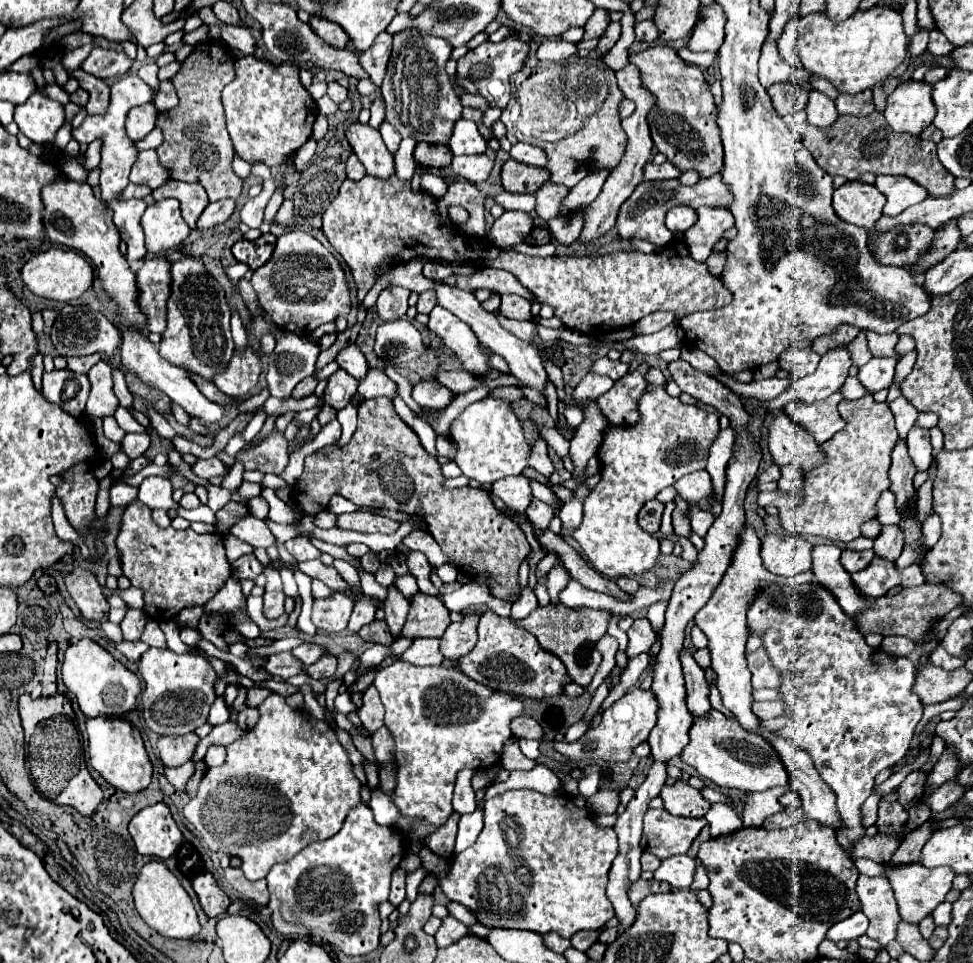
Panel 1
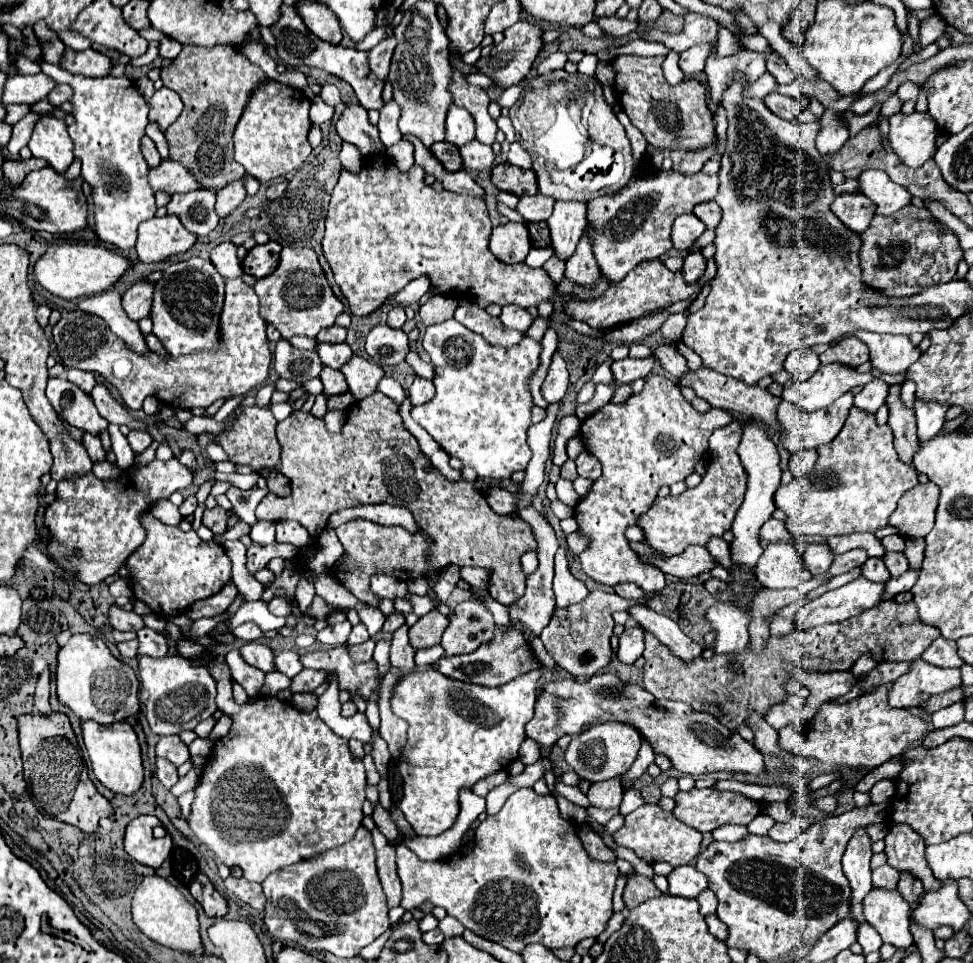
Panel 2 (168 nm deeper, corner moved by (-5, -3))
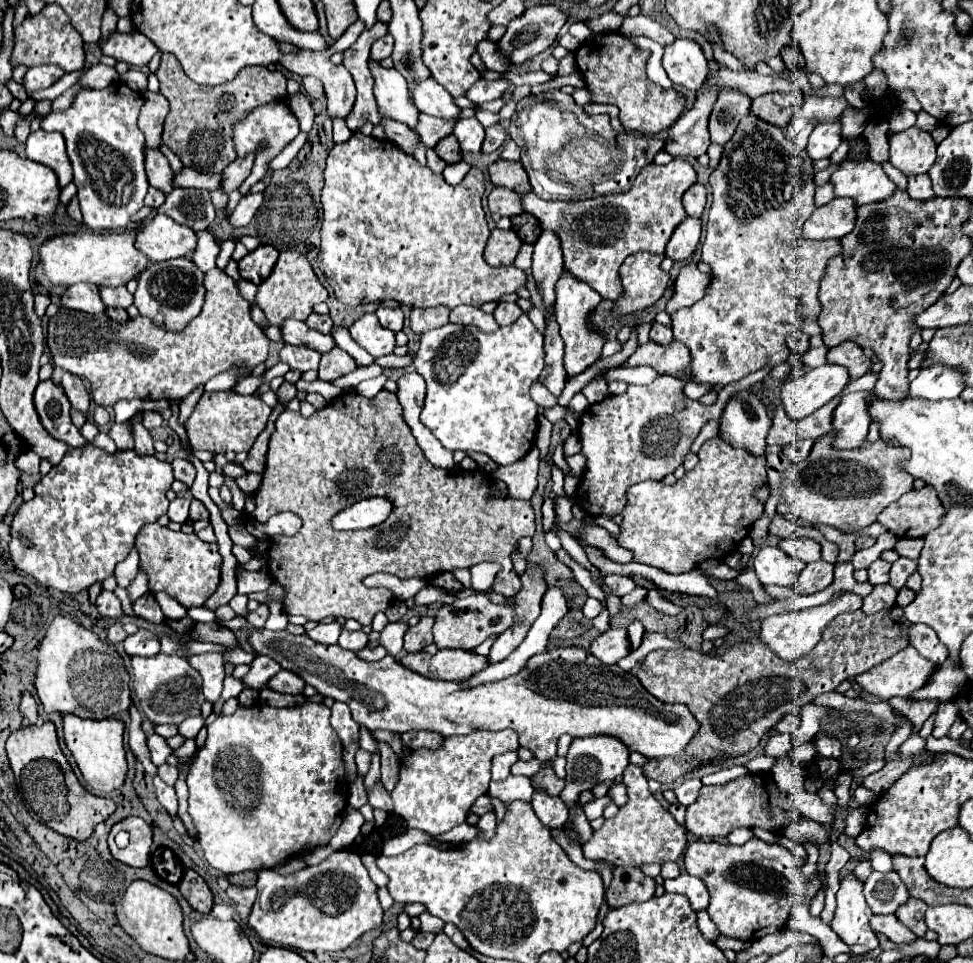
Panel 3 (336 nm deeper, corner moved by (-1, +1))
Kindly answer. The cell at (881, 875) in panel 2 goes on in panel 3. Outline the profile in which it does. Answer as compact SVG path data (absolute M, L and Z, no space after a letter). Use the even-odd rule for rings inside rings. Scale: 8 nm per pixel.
M895 870L871 872L865 880L865 900L875 914L893 914L907 898L907 886Z

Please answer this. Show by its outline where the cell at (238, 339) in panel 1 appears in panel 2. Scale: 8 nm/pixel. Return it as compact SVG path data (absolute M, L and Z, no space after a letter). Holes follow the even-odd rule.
M221 242L215 246L209 254L209 260L225 278L237 278L242 274L242 266L237 260L237 248L231 242Z

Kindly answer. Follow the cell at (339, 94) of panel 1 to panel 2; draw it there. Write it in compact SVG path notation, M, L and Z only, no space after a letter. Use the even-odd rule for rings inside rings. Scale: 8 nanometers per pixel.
M323 84L323 86L321 86L319 96L321 96L321 100L323 100L325 104L329 104L329 106L335 106L335 104L339 104L339 102L341 102L339 88L337 88L337 86L333 86L333 84Z

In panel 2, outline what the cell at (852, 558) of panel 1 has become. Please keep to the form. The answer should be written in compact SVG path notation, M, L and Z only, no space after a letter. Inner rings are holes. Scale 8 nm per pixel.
M869 558L863 566L861 566L861 570L863 570L863 576L867 578L867 580L873 580L873 582L889 582L889 570L887 570L887 566L883 564L883 560L879 560L879 558Z

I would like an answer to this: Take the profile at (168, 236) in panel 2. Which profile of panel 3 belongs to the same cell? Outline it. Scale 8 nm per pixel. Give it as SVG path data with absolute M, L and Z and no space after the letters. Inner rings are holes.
M157 214L153 220L145 220L143 224L145 226L135 234L135 246L151 262L191 256L195 252L195 230L173 222L173 218Z

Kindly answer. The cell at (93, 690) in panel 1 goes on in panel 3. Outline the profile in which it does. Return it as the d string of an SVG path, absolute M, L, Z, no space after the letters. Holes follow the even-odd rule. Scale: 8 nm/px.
M57 616L37 652L35 688L47 712L75 714L79 718L109 718L131 706L131 678L115 646L99 640L97 634L75 624L71 618Z

